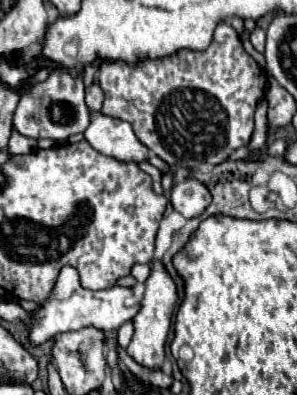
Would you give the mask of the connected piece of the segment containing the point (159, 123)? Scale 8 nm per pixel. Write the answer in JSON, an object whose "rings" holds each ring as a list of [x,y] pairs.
{"rings":[[[219,23],[213,35],[213,43],[207,51],[183,49],[171,57],[143,61],[131,67],[123,61],[103,63],[99,67],[99,85],[105,93],[101,113],[131,123],[135,135],[151,153],[161,157],[171,167],[199,169],[203,165],[219,165],[231,157],[233,151],[247,145],[251,139],[253,113],[257,103],[265,97],[267,73],[253,61],[253,57],[243,49],[241,39],[229,23]]]}

